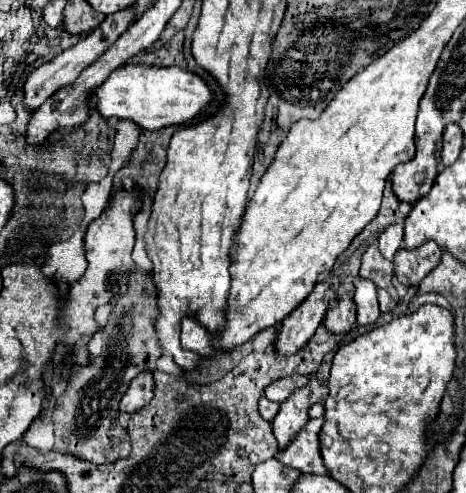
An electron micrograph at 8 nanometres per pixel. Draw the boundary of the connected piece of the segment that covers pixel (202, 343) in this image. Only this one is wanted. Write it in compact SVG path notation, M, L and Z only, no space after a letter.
M194 318L182 320L182 348L194 350L194 352L204 354L204 356L210 354L208 332Z

